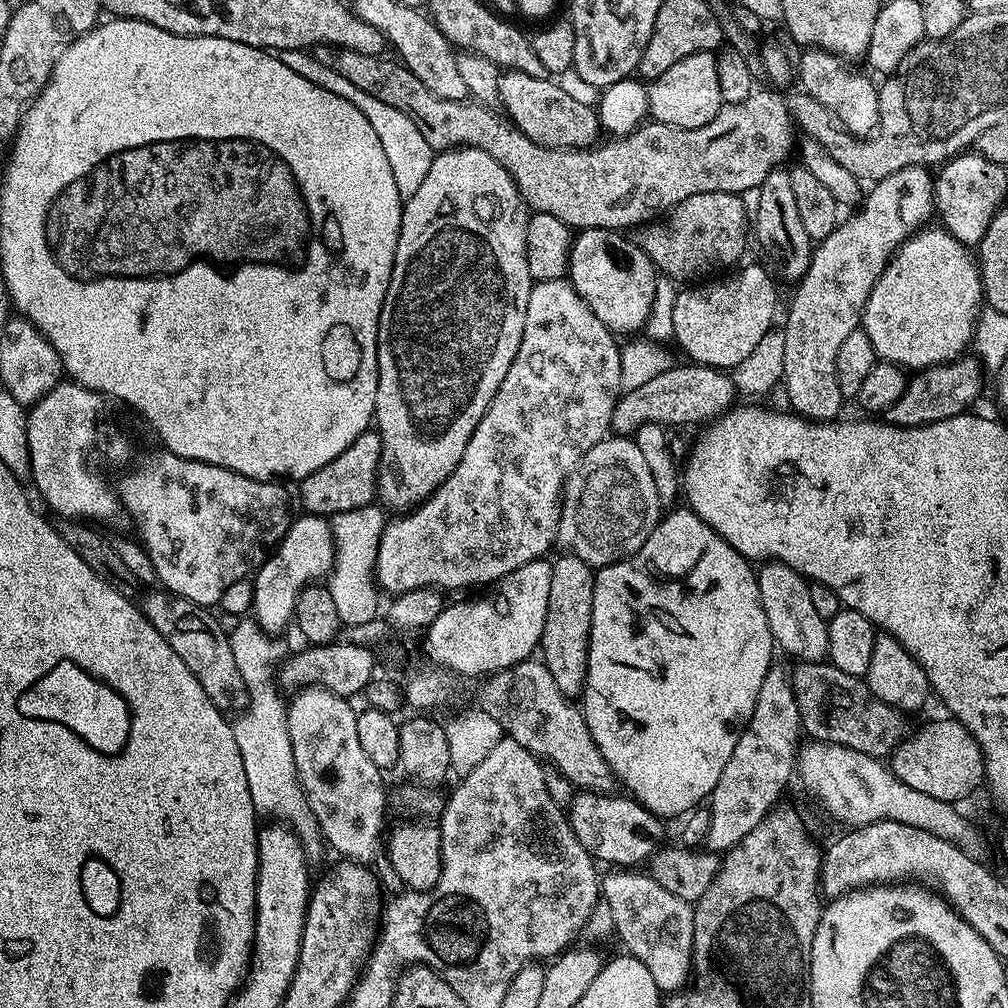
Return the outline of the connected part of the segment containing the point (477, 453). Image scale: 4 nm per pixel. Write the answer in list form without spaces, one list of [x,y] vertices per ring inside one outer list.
[[[567,279],[541,280],[533,283],[530,290],[530,302],[526,306],[526,326],[522,330],[522,342],[518,346],[518,354],[506,374],[502,378],[502,386],[494,394],[486,414],[478,422],[474,434],[470,434],[470,442],[466,442],[466,454],[462,454],[462,462],[454,466],[454,470],[440,485],[415,505],[411,510],[396,516],[387,521],[384,525],[384,533],[378,546],[378,558],[376,559],[376,583],[385,593],[399,594],[409,592],[412,588],[427,586],[442,586],[449,584],[452,588],[464,588],[467,584],[480,584],[487,586],[500,579],[508,572],[513,572],[518,566],[522,566],[531,560],[541,559],[544,551],[555,542],[560,532],[560,506],[564,483],[568,481],[568,475],[576,469],[576,463],[590,450],[597,442],[605,439],[611,429],[611,414],[621,391],[620,382],[620,349],[621,345],[616,344],[617,337],[611,328],[607,328],[594,314],[591,306],[585,302],[576,292],[576,287]]]

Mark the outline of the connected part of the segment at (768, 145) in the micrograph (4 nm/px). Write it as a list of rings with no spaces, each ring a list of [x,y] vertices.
[[[335,44],[316,45],[314,55],[318,62],[322,62],[322,66],[330,66],[330,70],[338,70],[342,78],[360,84],[361,88],[367,88],[368,94],[378,98],[378,102],[386,102],[386,106],[394,106],[394,110],[409,116],[414,126],[422,130],[422,138],[426,138],[426,142],[436,152],[447,152],[449,148],[471,147],[486,150],[486,154],[493,156],[514,177],[520,192],[525,196],[525,203],[532,212],[554,214],[554,218],[562,218],[562,222],[566,222],[573,230],[628,230],[631,224],[643,225],[651,221],[651,216],[659,208],[675,209],[692,195],[706,194],[708,191],[747,194],[751,188],[752,191],[759,189],[769,174],[777,171],[783,165],[780,163],[794,152],[790,104],[787,99],[783,100],[780,97],[783,95],[776,90],[753,90],[746,102],[724,104],[719,114],[710,122],[706,122],[706,126],[683,128],[648,122],[627,133],[623,138],[612,138],[609,144],[600,142],[590,148],[551,148],[534,142],[526,134],[522,134],[519,126],[507,115],[499,116],[498,113],[492,112],[496,110],[483,103],[447,100],[434,94],[434,90],[430,90],[422,82],[422,78],[418,78],[418,74],[414,74],[399,59],[388,60],[387,55],[358,54],[358,50],[338,48]]]

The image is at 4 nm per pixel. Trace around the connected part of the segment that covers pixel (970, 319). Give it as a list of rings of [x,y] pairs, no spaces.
[[[925,226],[916,232],[913,236],[909,236],[899,248],[896,249],[891,260],[884,268],[884,273],[878,278],[878,282],[874,286],[874,290],[870,290],[870,298],[864,307],[864,319],[862,327],[870,338],[872,345],[876,350],[876,355],[881,361],[888,361],[892,364],[902,366],[906,370],[919,370],[929,368],[935,364],[944,364],[948,360],[959,360],[961,356],[969,351],[970,345],[973,343],[973,336],[977,330],[977,320],[980,319],[982,307],[986,300],[986,291],[984,288],[984,278],[982,275],[982,267],[980,265],[977,253],[973,251],[969,245],[966,245],[952,235],[952,233],[943,226]]]

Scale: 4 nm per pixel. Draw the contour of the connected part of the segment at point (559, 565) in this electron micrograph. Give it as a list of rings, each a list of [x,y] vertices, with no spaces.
[[[564,554],[552,564],[550,603],[547,607],[546,625],[543,626],[540,652],[551,676],[564,691],[569,691],[572,684],[577,688],[583,687],[585,675],[588,673],[595,573],[595,569],[576,554]]]

